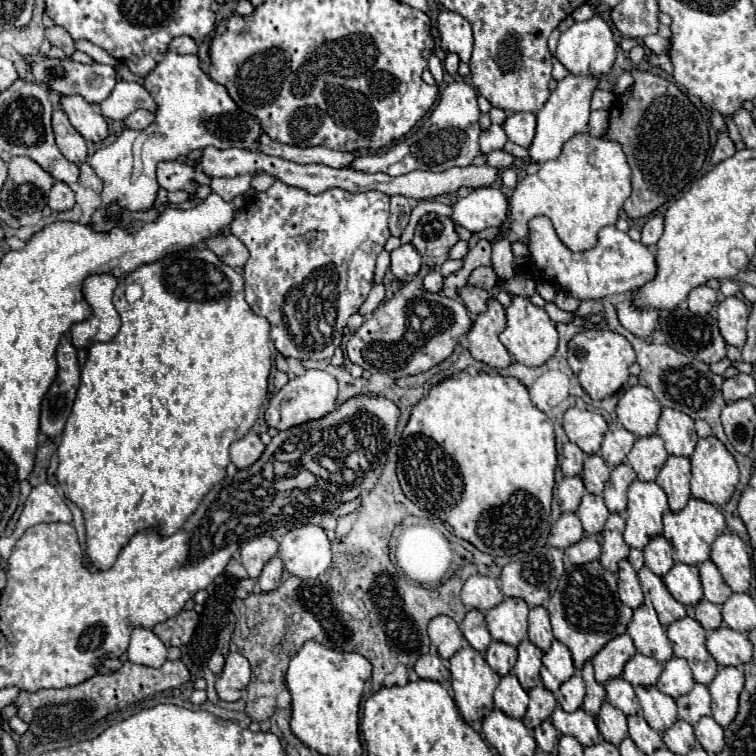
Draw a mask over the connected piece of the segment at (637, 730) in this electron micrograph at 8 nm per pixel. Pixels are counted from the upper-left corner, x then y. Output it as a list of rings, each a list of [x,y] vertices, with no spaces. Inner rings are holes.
[[[637,713],[635,717],[629,717],[627,721],[629,721],[629,737],[635,741],[635,745],[637,745],[645,755],[651,755],[651,753],[655,753],[657,749],[665,747],[661,735],[647,725],[647,721],[643,719],[641,713]]]

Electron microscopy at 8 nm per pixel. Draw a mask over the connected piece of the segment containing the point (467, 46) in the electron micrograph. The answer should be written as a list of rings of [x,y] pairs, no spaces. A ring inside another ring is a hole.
[[[441,11],[437,19],[437,29],[441,49],[459,55],[459,59],[467,63],[473,49],[473,33],[469,21],[459,13]]]

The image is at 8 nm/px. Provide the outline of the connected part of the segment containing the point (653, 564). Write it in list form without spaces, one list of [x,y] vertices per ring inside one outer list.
[[[653,537],[649,545],[643,549],[645,565],[659,577],[665,577],[667,571],[675,565],[671,543],[665,537]]]

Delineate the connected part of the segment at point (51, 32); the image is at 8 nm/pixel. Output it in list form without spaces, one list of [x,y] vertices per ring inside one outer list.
[[[53,25],[53,27],[47,27],[45,29],[45,37],[51,41],[51,45],[55,47],[61,47],[65,51],[65,55],[69,57],[73,51],[75,51],[75,41],[71,39],[71,35],[59,27],[59,25]]]

